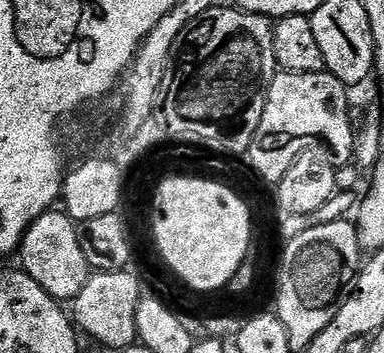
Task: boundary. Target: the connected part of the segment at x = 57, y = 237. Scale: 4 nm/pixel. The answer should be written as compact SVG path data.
M64 211L44 213L31 223L21 241L20 257L19 265L23 272L31 275L31 279L35 279L35 283L39 283L39 287L43 287L43 291L58 303L72 303L79 291L83 291L91 272L87 255L83 255L83 247L79 247L77 225Z

